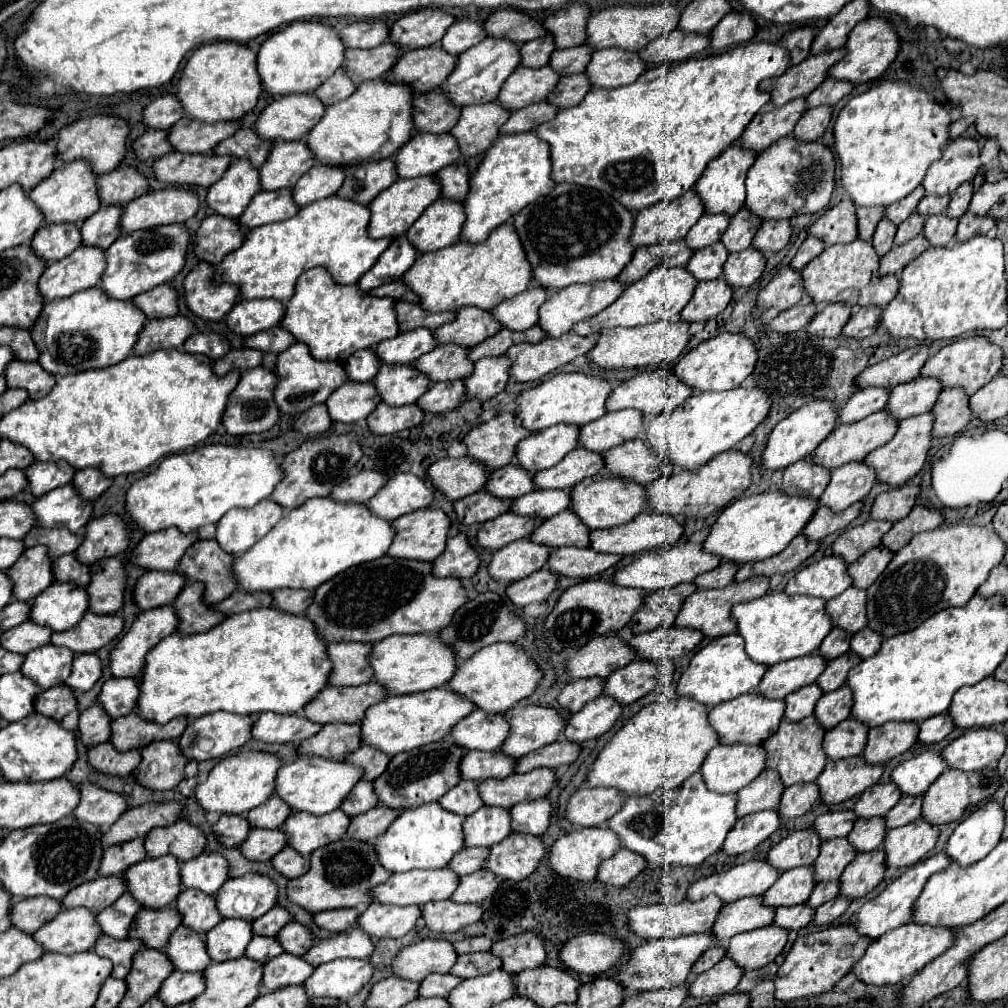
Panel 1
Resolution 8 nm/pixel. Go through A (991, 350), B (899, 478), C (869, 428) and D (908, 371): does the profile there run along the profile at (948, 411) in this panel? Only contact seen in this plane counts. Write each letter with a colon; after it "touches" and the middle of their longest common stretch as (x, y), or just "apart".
A: touches (959, 388)
B: touches (932, 424)
C: apart
D: apart

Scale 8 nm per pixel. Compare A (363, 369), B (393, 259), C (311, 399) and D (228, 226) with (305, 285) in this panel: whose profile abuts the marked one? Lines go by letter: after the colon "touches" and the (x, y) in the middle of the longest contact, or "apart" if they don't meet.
A: touches (357, 351)
B: touches (361, 289)
C: touches (313, 357)
D: apart

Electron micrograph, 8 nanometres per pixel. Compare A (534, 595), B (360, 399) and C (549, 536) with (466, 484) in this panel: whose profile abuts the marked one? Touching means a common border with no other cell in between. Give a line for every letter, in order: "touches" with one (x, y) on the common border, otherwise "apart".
A: apart
B: apart
C: apart

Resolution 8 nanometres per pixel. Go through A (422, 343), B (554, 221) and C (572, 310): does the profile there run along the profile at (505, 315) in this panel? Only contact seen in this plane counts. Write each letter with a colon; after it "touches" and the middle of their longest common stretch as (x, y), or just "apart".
A: apart
B: touches (540, 288)
C: touches (540, 306)

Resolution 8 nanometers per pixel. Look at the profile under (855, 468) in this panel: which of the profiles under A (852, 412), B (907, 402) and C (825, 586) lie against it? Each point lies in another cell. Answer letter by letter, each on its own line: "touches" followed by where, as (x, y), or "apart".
A: apart
B: apart
C: apart

